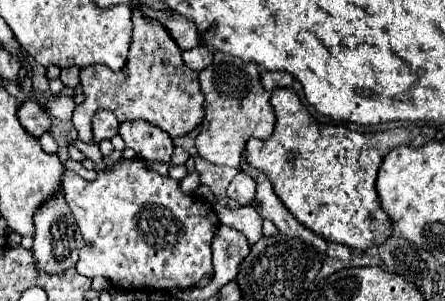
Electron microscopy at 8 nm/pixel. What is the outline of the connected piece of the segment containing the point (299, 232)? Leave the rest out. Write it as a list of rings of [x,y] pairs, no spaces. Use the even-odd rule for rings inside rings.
[[[242,157],[242,163],[240,163],[240,169],[244,173],[248,173],[256,181],[254,207],[258,209],[258,213],[264,219],[270,219],[280,231],[286,231],[286,235],[294,235],[298,239],[306,239],[306,243],[314,243],[314,247],[318,247],[318,251],[322,251],[322,255],[324,255],[326,241],[316,237],[310,229],[306,229],[302,223],[298,223],[298,219],[294,219],[294,215],[284,207],[284,203],[274,193],[274,187],[270,183],[270,179],[262,171],[258,171],[256,167],[250,167],[244,157]]]

